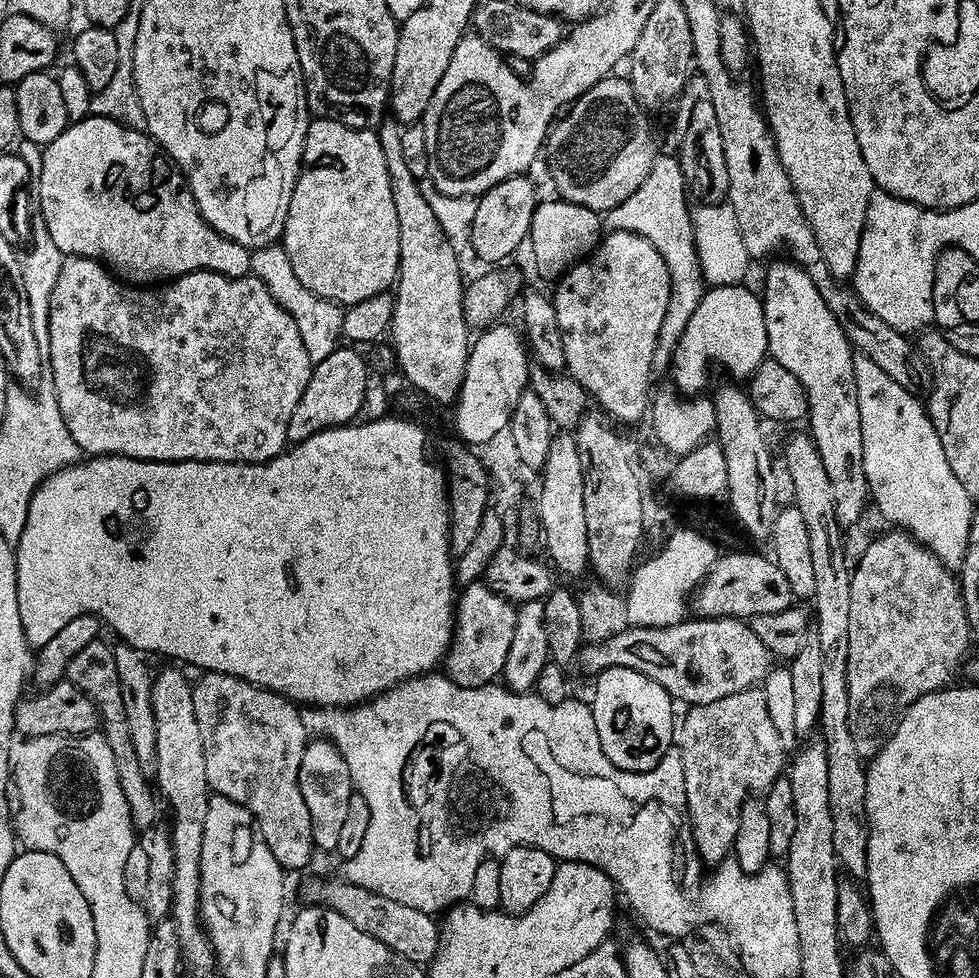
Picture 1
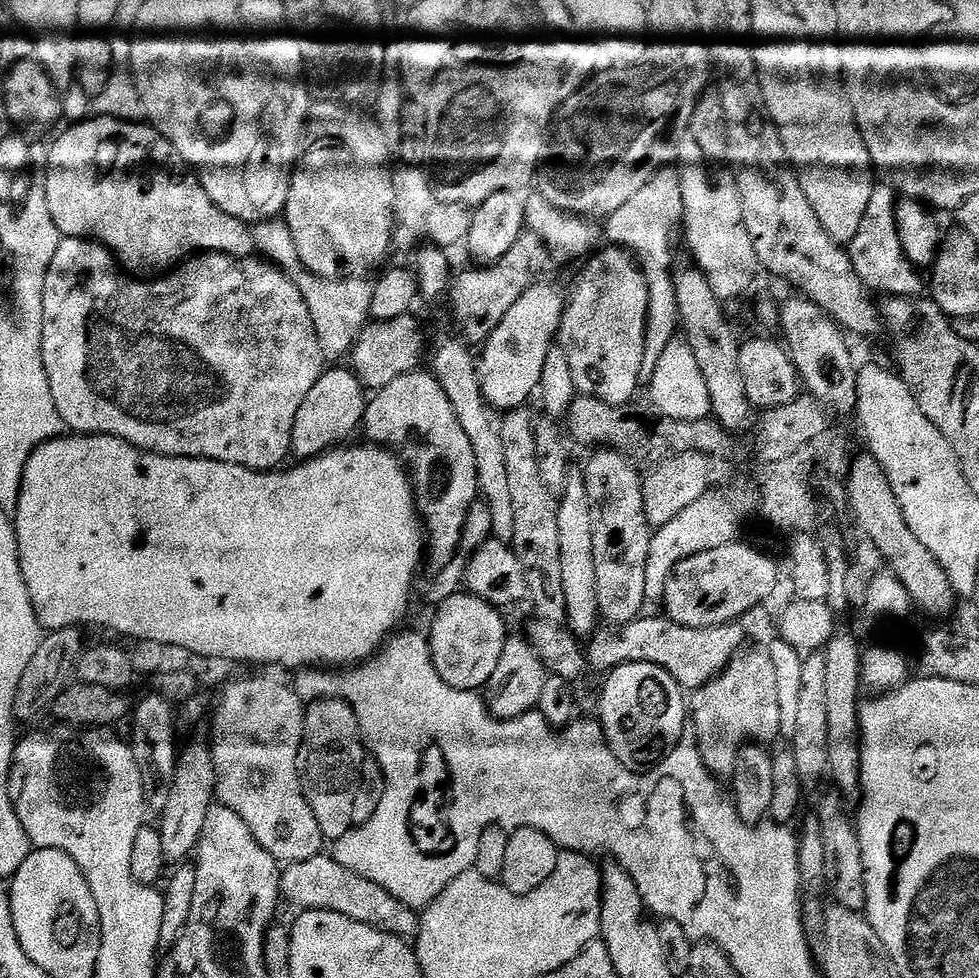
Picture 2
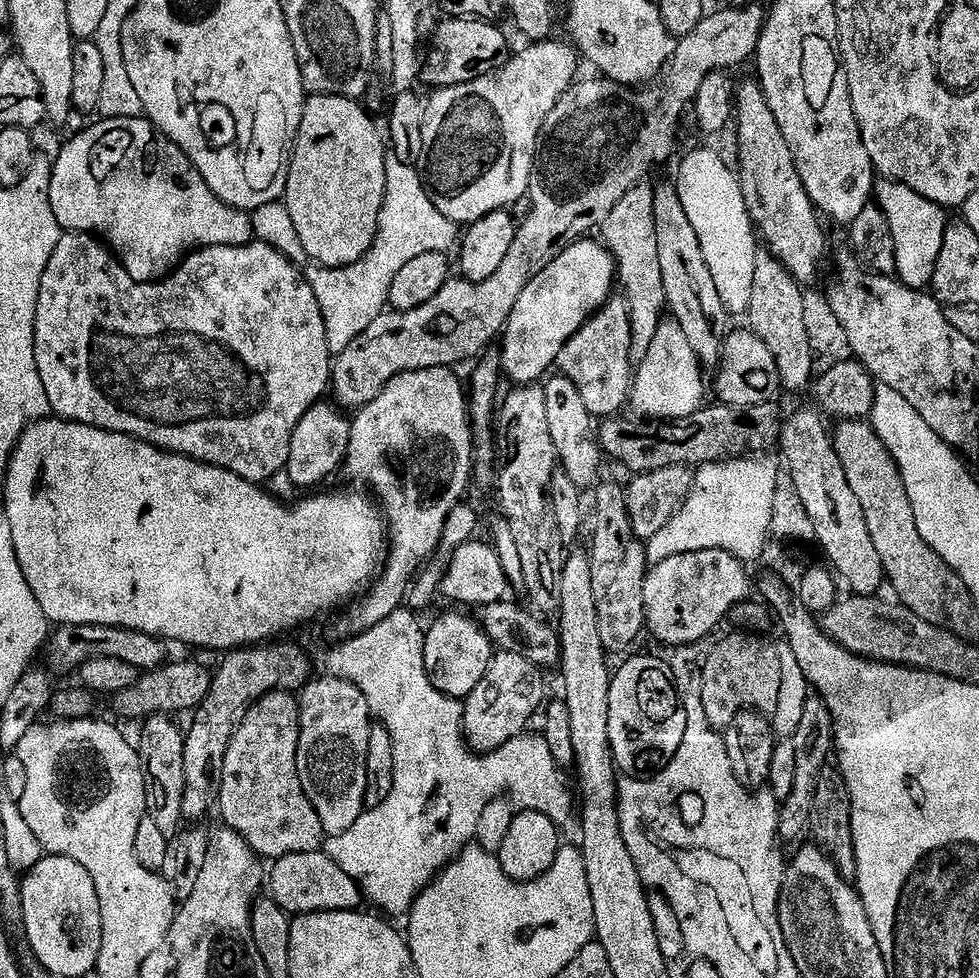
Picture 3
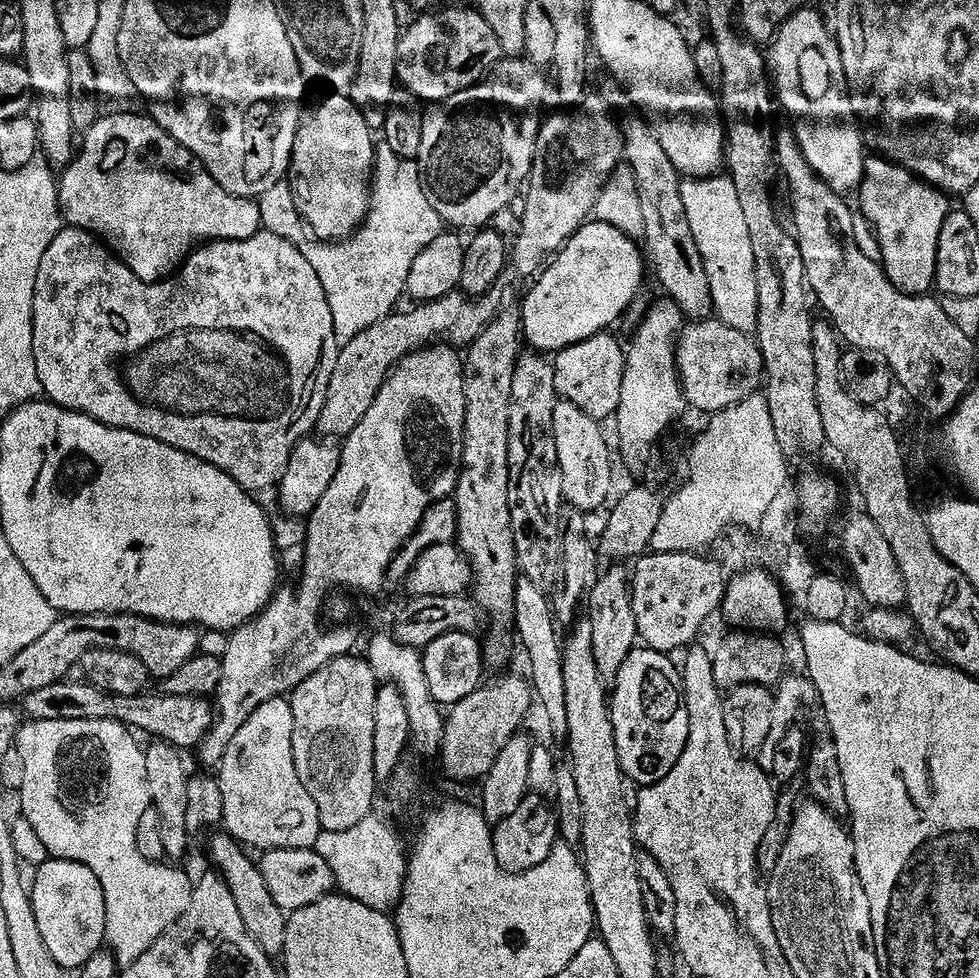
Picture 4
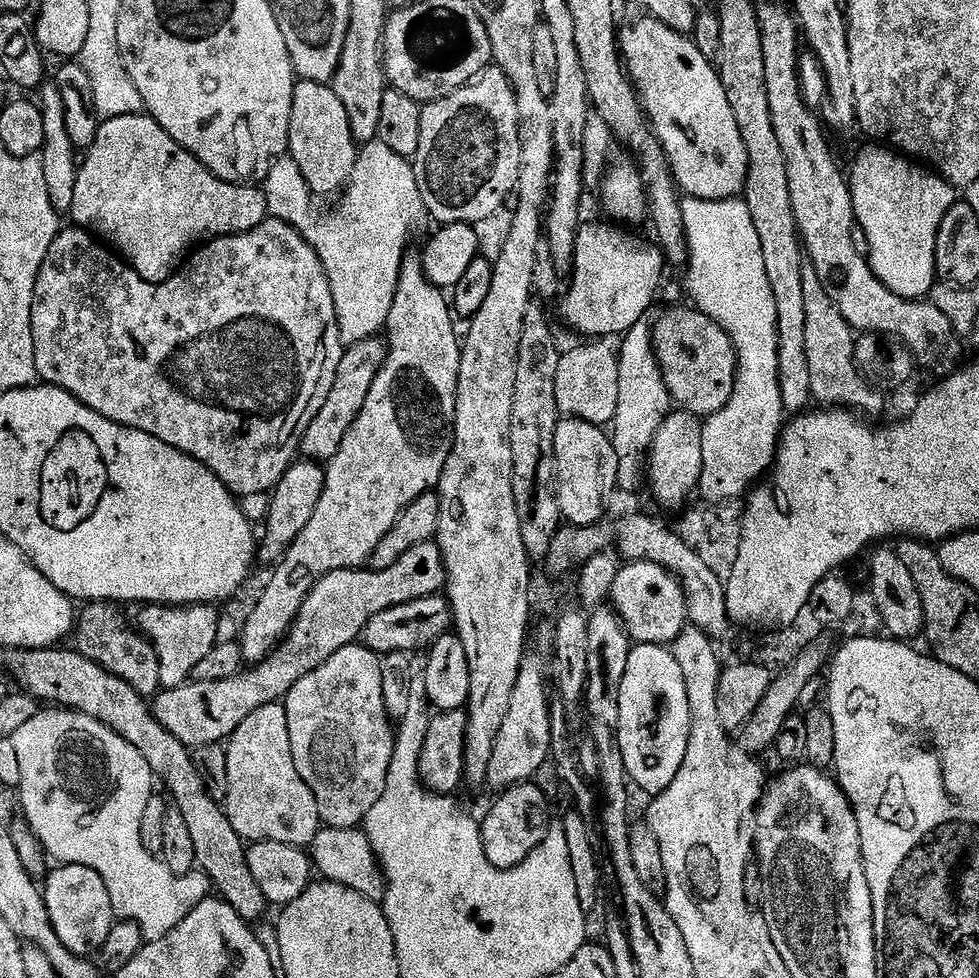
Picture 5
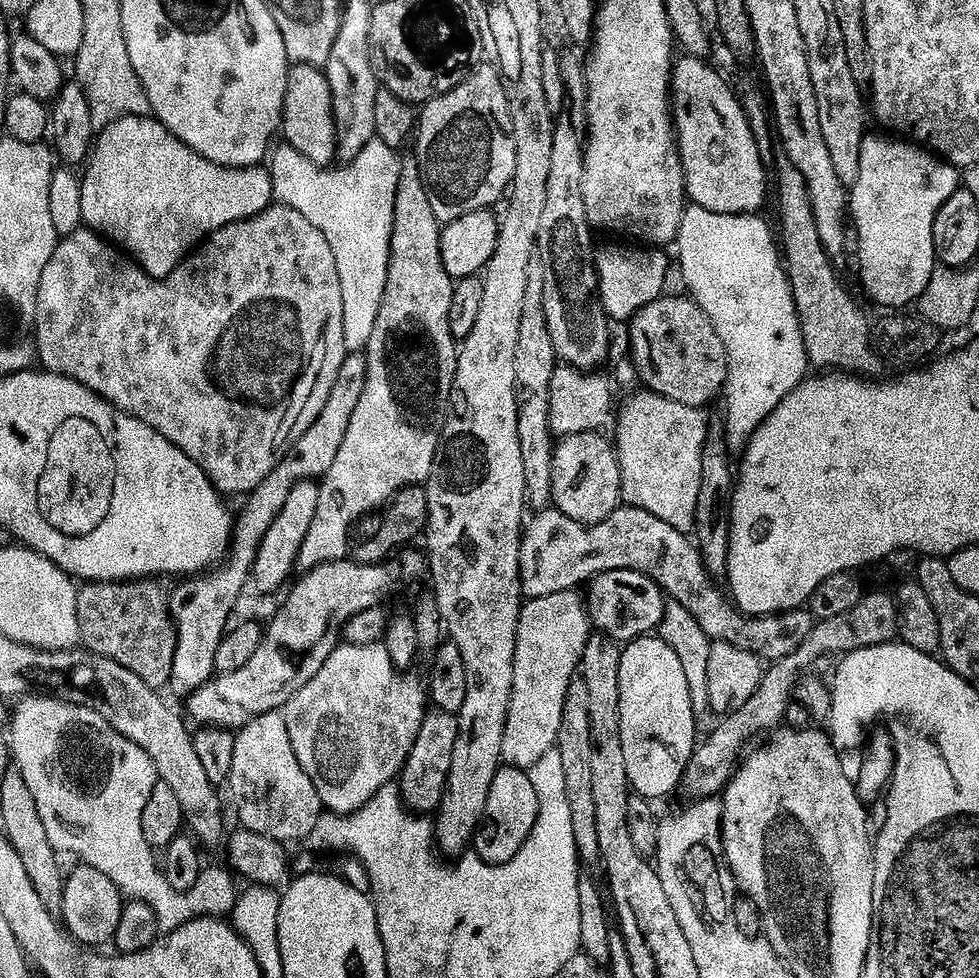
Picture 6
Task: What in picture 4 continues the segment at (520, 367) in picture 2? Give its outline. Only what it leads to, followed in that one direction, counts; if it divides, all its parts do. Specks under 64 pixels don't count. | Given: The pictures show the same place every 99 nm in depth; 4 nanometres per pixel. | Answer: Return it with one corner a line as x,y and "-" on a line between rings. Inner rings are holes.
589,222
582,225
531,285
533,288
529,290
522,307
523,339
527,343
529,340
532,343
529,345
541,354
555,354
586,338
594,338
599,332
609,331
613,327
611,324
621,323
624,313
641,295
644,268
646,272
645,253
633,237
622,234
622,230
609,224

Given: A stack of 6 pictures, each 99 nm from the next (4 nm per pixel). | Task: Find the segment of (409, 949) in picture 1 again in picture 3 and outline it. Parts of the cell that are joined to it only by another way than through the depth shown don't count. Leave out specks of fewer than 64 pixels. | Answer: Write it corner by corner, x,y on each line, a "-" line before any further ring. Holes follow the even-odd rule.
323,850
318,852
299,852
289,856
281,856
266,876
266,888
271,899
278,902
283,912
303,914
305,912
354,912
361,907
362,893
334,861
-
361,900
361,904
360,904

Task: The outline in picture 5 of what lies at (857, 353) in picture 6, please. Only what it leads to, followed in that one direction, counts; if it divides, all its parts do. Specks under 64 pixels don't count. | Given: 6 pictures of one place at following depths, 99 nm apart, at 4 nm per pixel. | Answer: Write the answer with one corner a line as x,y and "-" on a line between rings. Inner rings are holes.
805,266
802,270
802,290
806,294
806,362
810,366
813,401
820,406
843,406
873,418
884,408
885,393
873,388
858,370
857,333
848,325
846,318
842,318
842,310
834,306
830,294
826,294
818,274
811,266

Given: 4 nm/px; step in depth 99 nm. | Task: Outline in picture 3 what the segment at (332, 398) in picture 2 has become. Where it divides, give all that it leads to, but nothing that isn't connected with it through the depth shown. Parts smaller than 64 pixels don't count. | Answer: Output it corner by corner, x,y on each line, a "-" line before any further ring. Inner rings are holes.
321,402
306,410
302,422
298,422
290,438
290,454
286,469
289,482
297,484
300,488
308,488
304,490
316,490
321,487
319,484
323,480
330,479
339,468
341,471
348,459
351,429
351,419
335,403

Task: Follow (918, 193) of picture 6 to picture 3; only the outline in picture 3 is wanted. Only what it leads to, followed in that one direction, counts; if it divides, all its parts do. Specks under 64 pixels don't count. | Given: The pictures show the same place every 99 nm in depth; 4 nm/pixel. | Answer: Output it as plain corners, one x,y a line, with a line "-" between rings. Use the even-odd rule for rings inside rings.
881,179
875,185
874,200
884,212
893,234
895,275
907,288
927,289
934,278
934,266
938,266
938,254
942,251
942,234
949,221
945,209
930,202
930,198
922,198
922,194
910,190
910,186
900,184
897,180

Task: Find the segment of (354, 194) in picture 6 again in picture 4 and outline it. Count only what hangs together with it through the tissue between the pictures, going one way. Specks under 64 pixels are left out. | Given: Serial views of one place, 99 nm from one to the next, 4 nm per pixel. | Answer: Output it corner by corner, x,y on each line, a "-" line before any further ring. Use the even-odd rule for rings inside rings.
380,142
376,145
376,165
372,168
372,201
368,207
368,217
364,224
347,240
329,242
318,240
308,228
308,223
298,214
298,206
294,206
292,185
281,182
270,186
266,194
258,198
262,214
263,231
278,234
278,238
286,238
298,250
310,266
314,266
318,279
322,282
322,290
326,290
326,302
330,302
330,314
334,314
334,334
340,345
354,342
362,330
370,330
374,322
393,315
397,311
400,299
405,299
410,266
414,266
414,258
434,242
446,228
444,219
430,206
430,198
426,198
424,184
420,180
420,165
416,160
403,160
390,150
390,146

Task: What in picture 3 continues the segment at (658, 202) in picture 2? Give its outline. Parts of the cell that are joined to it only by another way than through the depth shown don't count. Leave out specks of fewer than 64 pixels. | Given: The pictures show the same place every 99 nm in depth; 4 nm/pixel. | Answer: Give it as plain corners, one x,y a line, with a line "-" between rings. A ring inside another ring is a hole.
648,182
636,184
620,202
610,210
602,225
602,243
616,262
619,287
624,287
623,299
628,301
630,314
630,366
633,370
642,366
654,330
665,319
666,290
662,286
662,266
658,262
658,234
654,234
654,194
653,185

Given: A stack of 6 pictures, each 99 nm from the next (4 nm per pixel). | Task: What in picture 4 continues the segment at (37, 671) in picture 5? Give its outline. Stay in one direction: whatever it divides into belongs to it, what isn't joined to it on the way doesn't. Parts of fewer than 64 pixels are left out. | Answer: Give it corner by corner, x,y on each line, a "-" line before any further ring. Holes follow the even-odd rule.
227,834
216,835
211,837
213,840
208,844
208,852
212,855
213,865
211,864
211,867
224,879
226,886
230,886
230,894
234,894
238,914
242,914
246,934
250,934
250,938
254,938
254,942
258,942
258,946
262,946
262,950
267,956
283,957
289,913
283,912
278,906
278,902
274,902
270,889
266,887
266,878
262,878
260,873
259,863
247,856
249,853
245,851
240,841

